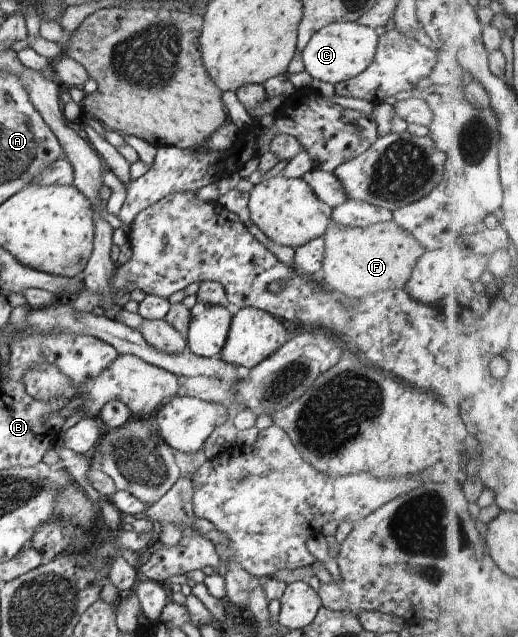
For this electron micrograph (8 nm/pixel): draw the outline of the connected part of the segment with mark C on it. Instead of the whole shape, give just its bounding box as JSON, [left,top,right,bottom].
[301,22,378,85]

